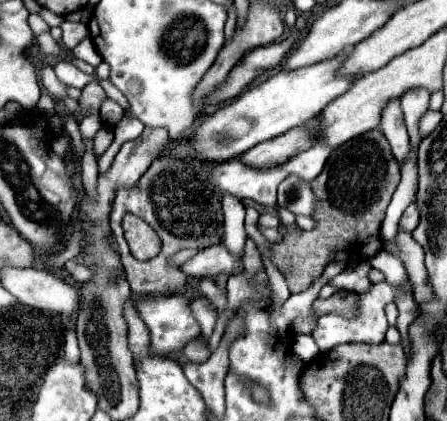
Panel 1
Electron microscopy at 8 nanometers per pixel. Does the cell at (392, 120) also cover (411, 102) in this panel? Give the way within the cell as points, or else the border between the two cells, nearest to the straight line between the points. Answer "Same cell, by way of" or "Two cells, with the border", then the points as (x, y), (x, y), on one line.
Two cells, with the border (400, 101), (402, 115), (404, 115), (404, 121), (409, 133), (409, 138), (410, 141), (412, 141), (412, 145), (416, 149)

